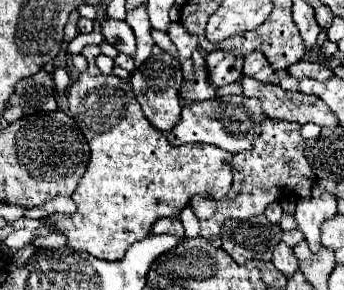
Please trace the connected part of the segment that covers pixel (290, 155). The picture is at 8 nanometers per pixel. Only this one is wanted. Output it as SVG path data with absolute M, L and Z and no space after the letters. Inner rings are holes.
M267 118L261 126L261 134L254 141L250 151L235 154L233 164L233 184L225 198L221 200L205 200L205 198L191 198L189 206L195 212L201 224L201 236L211 242L215 248L221 246L221 224L227 218L247 220L265 212L267 204L281 200L283 196L289 198L311 198L311 188L315 184L315 174L311 164L305 158L305 138L301 136L301 124L297 122L283 122Z

